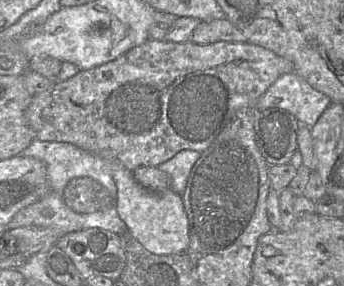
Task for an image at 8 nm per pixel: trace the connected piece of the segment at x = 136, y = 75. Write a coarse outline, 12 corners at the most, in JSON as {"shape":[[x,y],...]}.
{"shape":[[154,41],[32,98],[37,140],[130,171],[204,152],[291,61]]}

